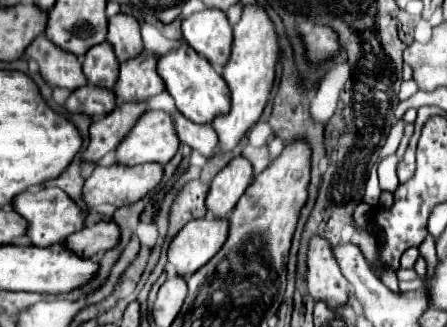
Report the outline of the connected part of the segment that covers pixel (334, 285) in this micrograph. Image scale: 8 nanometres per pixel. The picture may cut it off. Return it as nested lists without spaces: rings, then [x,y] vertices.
[[[314,236],[310,240],[308,290],[314,300],[326,300],[330,308],[346,304],[350,296],[348,280],[344,280],[332,256],[332,248],[322,236]]]

